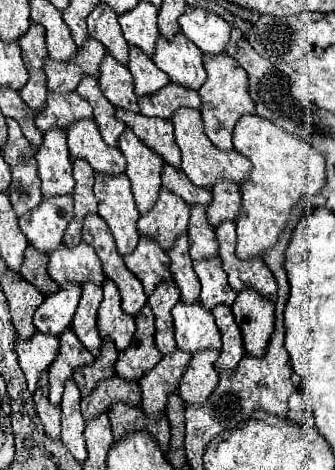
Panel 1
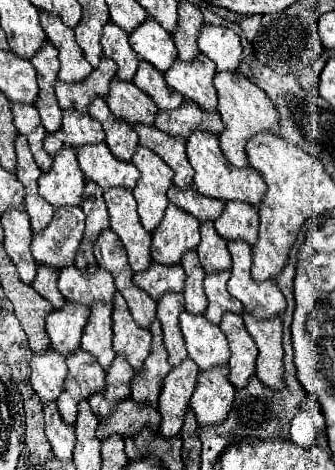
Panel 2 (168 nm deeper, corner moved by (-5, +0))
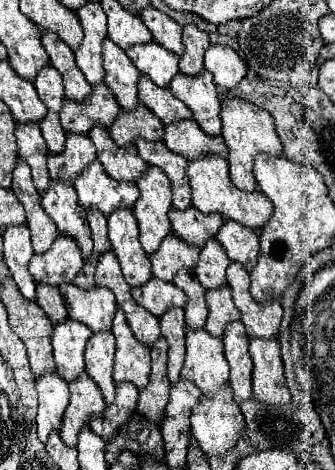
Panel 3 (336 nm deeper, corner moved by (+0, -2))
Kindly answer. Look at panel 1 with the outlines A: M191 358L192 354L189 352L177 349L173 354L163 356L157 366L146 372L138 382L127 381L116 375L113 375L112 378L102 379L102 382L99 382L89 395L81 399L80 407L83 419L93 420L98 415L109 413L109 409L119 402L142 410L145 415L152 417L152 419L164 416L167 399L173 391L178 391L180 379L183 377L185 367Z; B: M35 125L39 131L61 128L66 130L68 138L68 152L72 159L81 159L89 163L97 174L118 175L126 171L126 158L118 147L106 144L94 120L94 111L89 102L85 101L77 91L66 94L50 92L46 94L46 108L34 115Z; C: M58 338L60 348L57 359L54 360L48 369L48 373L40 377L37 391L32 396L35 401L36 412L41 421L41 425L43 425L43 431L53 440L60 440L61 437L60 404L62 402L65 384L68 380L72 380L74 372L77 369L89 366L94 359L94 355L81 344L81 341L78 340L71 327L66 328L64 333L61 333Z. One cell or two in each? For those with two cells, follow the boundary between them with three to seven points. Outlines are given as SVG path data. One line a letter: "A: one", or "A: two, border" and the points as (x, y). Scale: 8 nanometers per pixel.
A: two, border (138, 382), (137, 385), (141, 391), (141, 409)
B: two, border (93, 119), (78, 119), (65, 129)
C: two, border (47, 374), (48, 398), (55, 405), (59, 406)

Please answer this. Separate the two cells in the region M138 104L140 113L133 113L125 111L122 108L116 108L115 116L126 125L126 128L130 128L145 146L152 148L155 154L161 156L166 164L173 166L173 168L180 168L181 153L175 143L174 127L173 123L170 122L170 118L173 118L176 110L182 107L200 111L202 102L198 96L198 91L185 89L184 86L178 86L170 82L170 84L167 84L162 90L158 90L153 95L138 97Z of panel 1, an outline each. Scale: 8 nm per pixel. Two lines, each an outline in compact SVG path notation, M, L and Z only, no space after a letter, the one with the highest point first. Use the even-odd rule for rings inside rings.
M173 82L153 95L138 97L138 104L140 114L165 120L173 118L176 110L182 107L193 108L198 111L202 108L198 91L185 89L184 86L178 86Z
M116 108L115 116L130 128L135 136L163 161L173 168L180 168L181 153L175 143L174 127L170 120L152 118L140 113Z

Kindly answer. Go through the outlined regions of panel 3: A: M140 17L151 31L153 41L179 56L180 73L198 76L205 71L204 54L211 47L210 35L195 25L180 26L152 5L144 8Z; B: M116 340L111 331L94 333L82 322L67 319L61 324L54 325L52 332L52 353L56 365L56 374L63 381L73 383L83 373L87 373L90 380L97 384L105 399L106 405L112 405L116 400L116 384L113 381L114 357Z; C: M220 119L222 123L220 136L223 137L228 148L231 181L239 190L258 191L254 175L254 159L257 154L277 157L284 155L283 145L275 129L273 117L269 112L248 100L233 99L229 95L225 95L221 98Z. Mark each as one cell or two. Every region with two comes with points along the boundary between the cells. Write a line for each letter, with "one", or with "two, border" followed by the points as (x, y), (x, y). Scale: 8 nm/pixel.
A: two, border (183, 27), (181, 43), (184, 49), (180, 57)
B: two, border (93, 332), (88, 338), (83, 353), (84, 372)
C: one

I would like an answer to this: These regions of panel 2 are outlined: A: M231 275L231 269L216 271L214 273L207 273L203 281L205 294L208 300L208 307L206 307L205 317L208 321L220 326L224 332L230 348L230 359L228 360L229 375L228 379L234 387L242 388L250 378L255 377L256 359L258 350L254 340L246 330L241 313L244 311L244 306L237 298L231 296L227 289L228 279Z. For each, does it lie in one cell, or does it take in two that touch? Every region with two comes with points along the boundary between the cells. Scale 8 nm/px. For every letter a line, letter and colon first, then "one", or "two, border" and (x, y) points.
A: two, border (240, 314), (226, 310), (221, 314), (219, 324)

